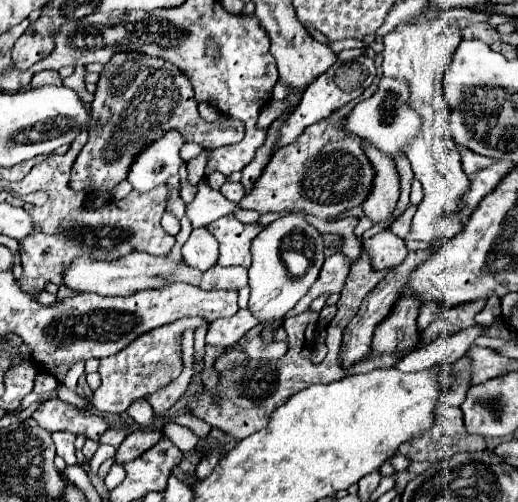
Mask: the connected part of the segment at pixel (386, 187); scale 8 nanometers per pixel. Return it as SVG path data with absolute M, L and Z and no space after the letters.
M363 142L361 146L365 150L365 156L373 162L375 170L373 190L369 190L369 198L365 198L361 210L367 218L371 218L377 224L393 216L399 198L399 176L393 160L387 154L381 154L381 150L369 146L369 142Z

